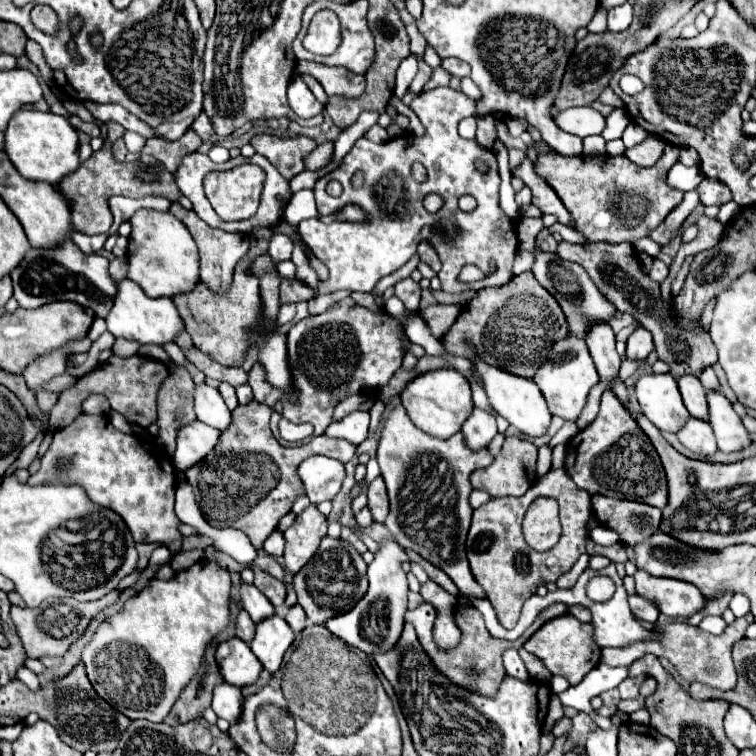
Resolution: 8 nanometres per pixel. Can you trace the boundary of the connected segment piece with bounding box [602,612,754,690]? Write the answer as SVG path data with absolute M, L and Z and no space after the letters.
M749 612L743 617L736 618L732 624L720 636L708 634L696 626L684 624L684 622L672 622L664 626L656 626L656 634L660 634L658 640L646 640L646 642L636 642L630 646L620 646L620 648L606 648L602 650L602 662L608 666L630 666L644 654L654 654L654 656L664 656L668 658L678 674L688 680L688 682L704 682L720 690L732 690L736 684L736 670L732 664L732 646L734 642L744 638L746 626L754 622L754 616Z

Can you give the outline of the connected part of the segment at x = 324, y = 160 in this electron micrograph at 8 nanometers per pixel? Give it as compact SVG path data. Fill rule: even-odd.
M324 142L320 144L308 158L306 158L306 166L308 170L322 170L334 156L334 142Z

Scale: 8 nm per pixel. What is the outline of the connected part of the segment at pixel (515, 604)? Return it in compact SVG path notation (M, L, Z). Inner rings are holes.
M564 468L550 470L546 476L538 478L538 482L520 498L494 498L474 510L466 540L468 562L472 564L472 574L486 592L486 598L494 606L496 616L504 628L516 626L518 612L524 600L528 600L528 590L536 590L540 584L556 582L558 576L566 574L574 566L578 556L586 552L586 522L590 516L590 494L578 488ZM538 497L553 497L559 505L562 536L560 542L546 552L532 550L522 536L524 514L530 502Z

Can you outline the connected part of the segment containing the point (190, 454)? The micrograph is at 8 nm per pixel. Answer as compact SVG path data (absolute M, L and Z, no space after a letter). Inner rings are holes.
M202 422L186 424L178 430L176 436L176 452L174 452L174 466L178 470L188 470L194 462L200 462L218 442L218 430L210 428Z

